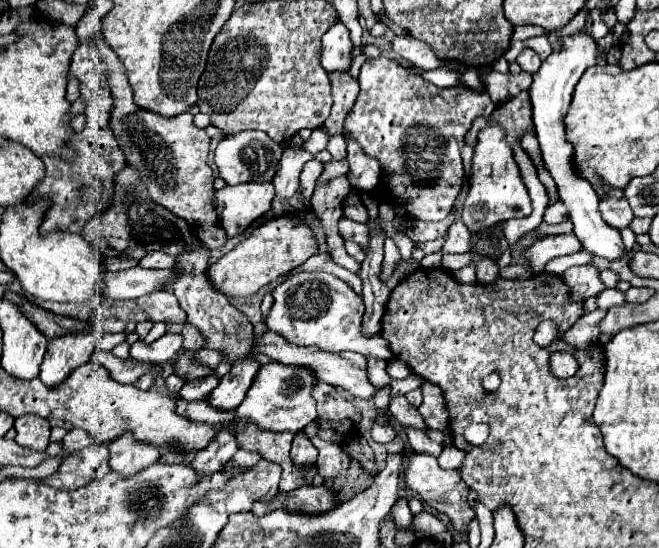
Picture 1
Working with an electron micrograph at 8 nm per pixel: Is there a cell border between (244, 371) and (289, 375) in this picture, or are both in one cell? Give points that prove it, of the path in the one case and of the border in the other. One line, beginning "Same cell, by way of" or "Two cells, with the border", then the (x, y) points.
Two cells, with the border (235, 410), (244, 401), (244, 398), (246, 397), (248, 390), (252, 387), (256, 374), (258, 374), (258, 372), (260, 371), (261, 365)

